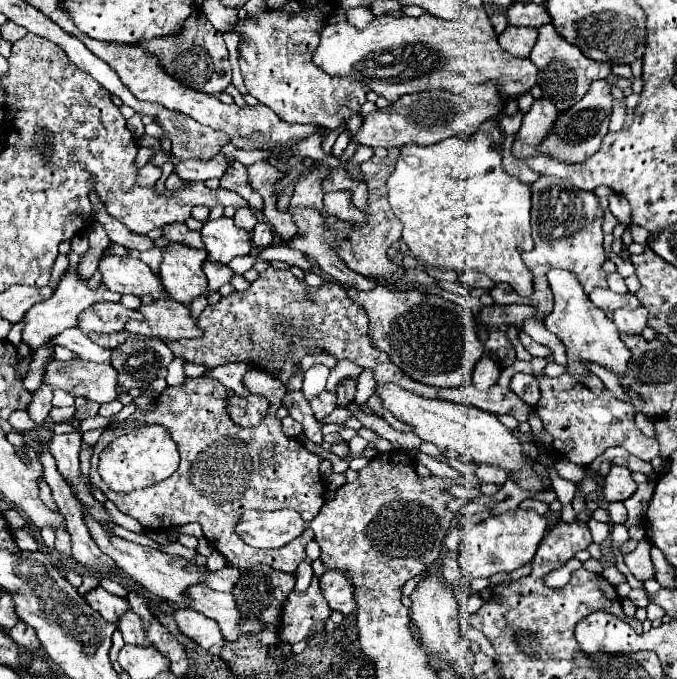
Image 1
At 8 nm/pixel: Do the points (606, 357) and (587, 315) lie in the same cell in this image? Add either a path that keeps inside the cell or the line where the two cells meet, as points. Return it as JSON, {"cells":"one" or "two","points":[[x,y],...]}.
{"cells":"one","points":[[598,337]]}

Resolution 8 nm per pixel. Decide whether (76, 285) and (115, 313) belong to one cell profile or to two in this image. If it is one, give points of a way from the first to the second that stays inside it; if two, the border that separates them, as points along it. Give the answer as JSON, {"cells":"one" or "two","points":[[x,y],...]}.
{"cells":"two","points":[[79,327],[80,314],[82,314],[84,310],[87,310],[90,306],[92,306],[92,304],[97,304],[98,302],[120,303]]}

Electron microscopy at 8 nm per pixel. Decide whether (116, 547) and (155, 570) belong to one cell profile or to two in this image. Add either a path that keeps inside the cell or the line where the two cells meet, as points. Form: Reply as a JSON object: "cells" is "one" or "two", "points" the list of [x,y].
{"cells":"one","points":[[138,555]]}

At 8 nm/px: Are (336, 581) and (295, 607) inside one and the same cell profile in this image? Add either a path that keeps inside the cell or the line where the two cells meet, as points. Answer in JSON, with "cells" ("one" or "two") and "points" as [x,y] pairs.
{"cells":"two","points":[[319,581],[321,593],[324,595],[325,601],[328,603],[328,606],[331,608],[331,611]]}

